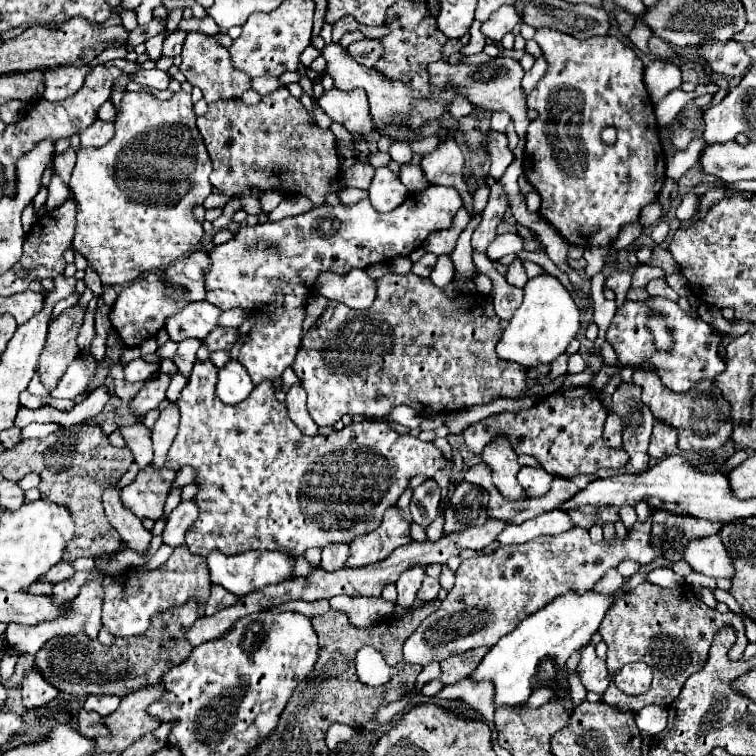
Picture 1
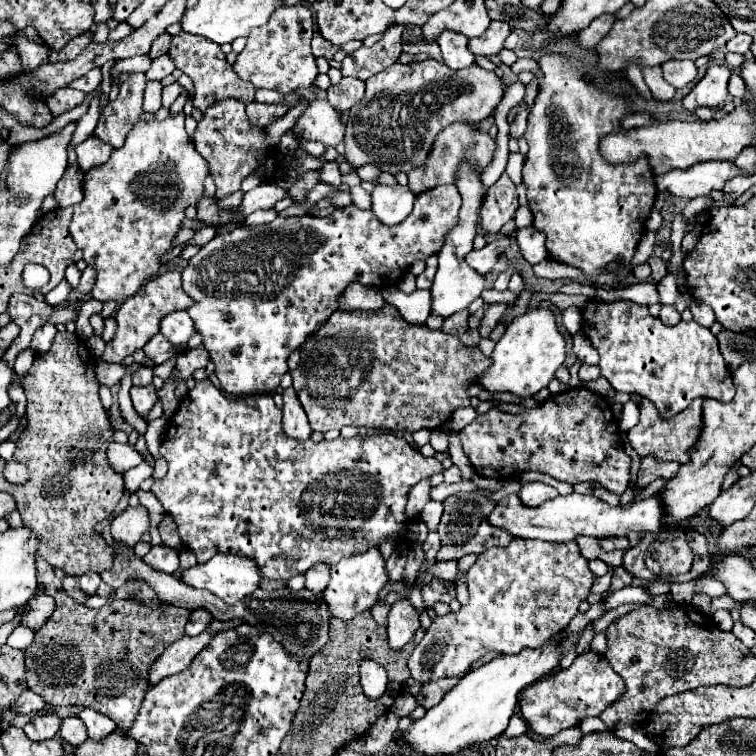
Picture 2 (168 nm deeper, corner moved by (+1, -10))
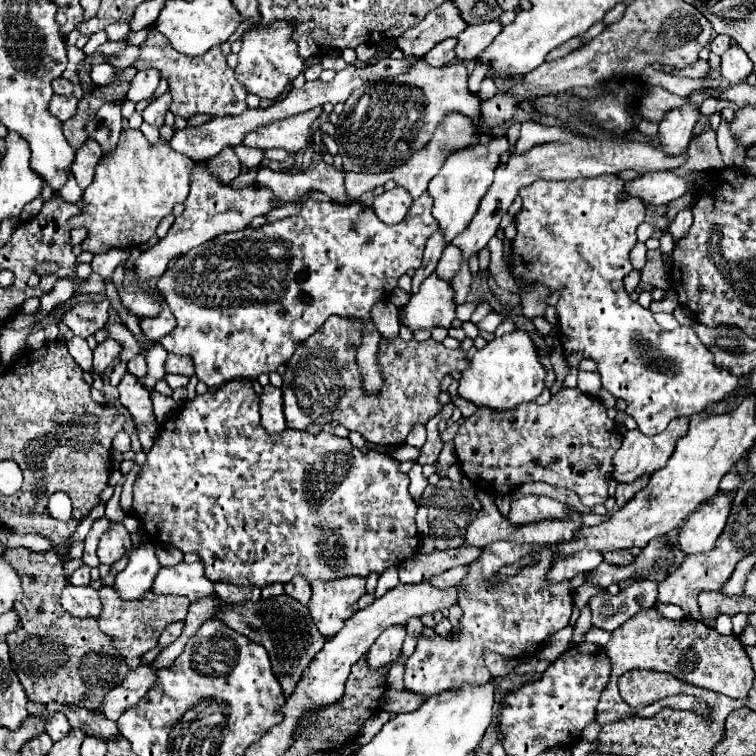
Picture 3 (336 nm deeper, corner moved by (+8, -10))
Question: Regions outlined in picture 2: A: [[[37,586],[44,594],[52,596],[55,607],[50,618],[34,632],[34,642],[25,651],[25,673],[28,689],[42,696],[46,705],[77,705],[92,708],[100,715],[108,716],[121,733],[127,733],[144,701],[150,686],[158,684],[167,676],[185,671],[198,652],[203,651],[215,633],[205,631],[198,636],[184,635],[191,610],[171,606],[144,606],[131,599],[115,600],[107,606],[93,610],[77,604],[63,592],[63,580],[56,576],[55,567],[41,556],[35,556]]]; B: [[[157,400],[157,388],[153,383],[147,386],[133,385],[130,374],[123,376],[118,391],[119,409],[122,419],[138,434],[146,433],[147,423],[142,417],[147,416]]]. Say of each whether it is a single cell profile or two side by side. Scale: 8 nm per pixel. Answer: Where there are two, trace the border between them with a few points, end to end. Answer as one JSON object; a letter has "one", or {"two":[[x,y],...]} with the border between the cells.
{"A":{"two":[[184,636],[175,640],[149,665],[148,683],[150,685]]},"B":{"two":[[133,385],[128,393],[134,410],[141,417]]}}

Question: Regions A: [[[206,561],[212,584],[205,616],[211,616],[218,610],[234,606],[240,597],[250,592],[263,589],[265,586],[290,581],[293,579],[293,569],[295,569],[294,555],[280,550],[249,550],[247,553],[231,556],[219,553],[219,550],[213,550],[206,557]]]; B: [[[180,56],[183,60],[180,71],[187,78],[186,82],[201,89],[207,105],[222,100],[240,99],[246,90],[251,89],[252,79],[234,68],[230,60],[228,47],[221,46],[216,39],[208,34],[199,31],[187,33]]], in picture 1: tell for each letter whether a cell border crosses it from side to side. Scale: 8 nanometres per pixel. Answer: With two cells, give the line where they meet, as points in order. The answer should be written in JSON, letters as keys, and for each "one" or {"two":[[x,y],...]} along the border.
{"A":{"two":[[212,584],[217,583],[231,593],[240,596]]},"B":"one"}

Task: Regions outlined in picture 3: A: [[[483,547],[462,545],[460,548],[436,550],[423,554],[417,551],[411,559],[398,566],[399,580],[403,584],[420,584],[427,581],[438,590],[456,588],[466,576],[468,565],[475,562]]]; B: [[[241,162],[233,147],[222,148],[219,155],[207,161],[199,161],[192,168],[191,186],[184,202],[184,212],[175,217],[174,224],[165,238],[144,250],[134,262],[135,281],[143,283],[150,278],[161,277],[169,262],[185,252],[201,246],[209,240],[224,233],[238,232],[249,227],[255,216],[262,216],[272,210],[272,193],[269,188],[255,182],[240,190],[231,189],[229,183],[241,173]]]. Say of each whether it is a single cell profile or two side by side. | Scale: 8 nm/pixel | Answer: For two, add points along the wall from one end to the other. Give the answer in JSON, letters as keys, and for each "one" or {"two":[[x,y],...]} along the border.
{"A":{"two":[[467,565],[462,564],[450,567],[438,574],[431,575],[425,580]]},"B":{"two":[[205,161],[206,169],[220,183],[228,185]]}}

